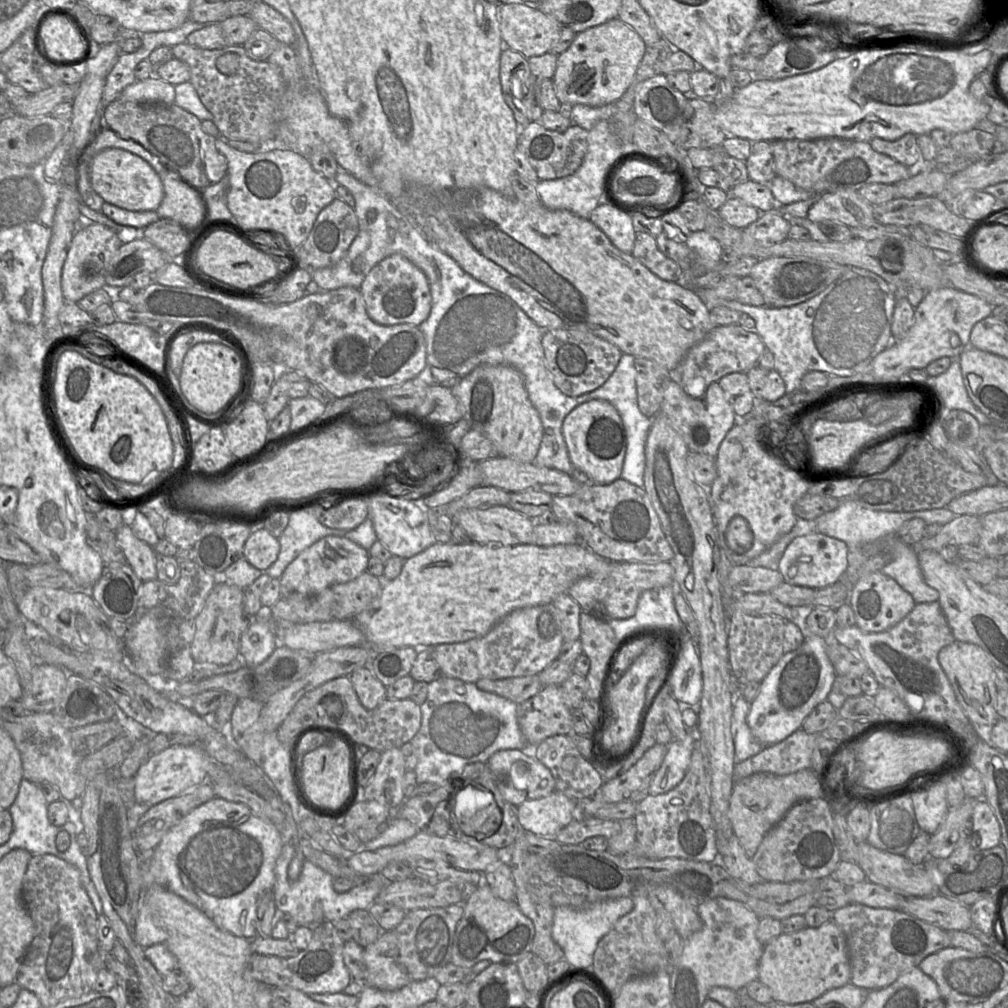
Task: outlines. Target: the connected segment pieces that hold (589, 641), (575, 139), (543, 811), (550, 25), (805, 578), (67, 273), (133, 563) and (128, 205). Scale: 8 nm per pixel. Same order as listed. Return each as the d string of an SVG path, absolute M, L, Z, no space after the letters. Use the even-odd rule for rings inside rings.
M582 611L580 613L580 641L582 652L590 659L590 668L585 677L584 698L596 700L607 660L620 640L617 640L608 621Z
M530 121L519 136L519 143L539 180L559 179L573 174L583 163L588 150L588 131L572 124L566 131L546 129L539 121Z
M553 791L543 798L527 800L517 806L517 818L523 832L554 837L577 817L577 801Z
M506 3L499 7L499 25L504 48L508 47L521 53L526 58L540 56L549 52L559 40L562 32L561 24L543 13L537 5Z
M815 531L796 537L787 546L778 563L777 570L783 581L788 584L815 590L822 589L840 580L848 566L847 555L848 546L845 542Z
M98 223L82 225L75 232L61 275L61 288L65 302L78 303L86 295L103 288L109 263L123 243L115 231Z
M123 524L115 533L117 545L135 575L142 582L156 579L156 552L153 547L138 539L129 525Z
M118 148L105 149L94 156L90 182L106 203L129 211L156 211L164 198L162 181L153 167L141 157Z

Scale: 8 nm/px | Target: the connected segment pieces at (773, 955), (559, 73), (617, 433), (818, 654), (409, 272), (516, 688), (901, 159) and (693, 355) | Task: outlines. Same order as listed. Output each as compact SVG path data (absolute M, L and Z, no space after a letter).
M830 920L817 928L807 926L797 932L780 934L764 945L758 980L769 988L773 1003L783 1004L812 1002L825 992L848 984L851 980L851 968L844 933Z
M618 17L577 33L569 48L557 58L557 69L552 79L557 98L561 103L573 105L604 106L615 103L632 83L645 51L642 38Z
M590 400L575 407L564 419L562 434L572 464L597 484L611 484L621 476L627 436L616 408L606 400Z
M815 634L805 635L802 645L786 652L760 682L760 689L750 703L747 724L753 736L763 745L779 743L798 729L804 719L833 689L836 677L827 655L827 640Z
M393 254L375 265L365 277L359 291L368 316L377 324L419 326L431 311L431 292L425 274L400 254Z
M536 674L498 680L480 679L475 684L482 691L495 693L516 704L533 697L543 687Z
M905 134L898 140L886 141L874 138L869 142L878 153L885 154L909 169L915 169L921 163L921 151L915 134Z
M738 324L716 326L669 371L670 379L678 383L689 397L698 399L711 383L734 372L747 372L756 366L765 350L766 347L756 332L745 330Z

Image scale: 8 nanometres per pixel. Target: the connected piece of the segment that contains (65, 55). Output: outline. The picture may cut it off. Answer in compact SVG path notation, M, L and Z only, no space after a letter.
M52 16L40 31L46 52L56 59L74 59L84 52L84 41L75 25L61 16Z

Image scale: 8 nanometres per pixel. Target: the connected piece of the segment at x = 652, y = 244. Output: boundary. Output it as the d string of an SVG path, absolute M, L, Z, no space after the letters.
M636 232L632 255L653 274L668 282L677 282L682 274L679 265L657 247L656 239L644 232Z

